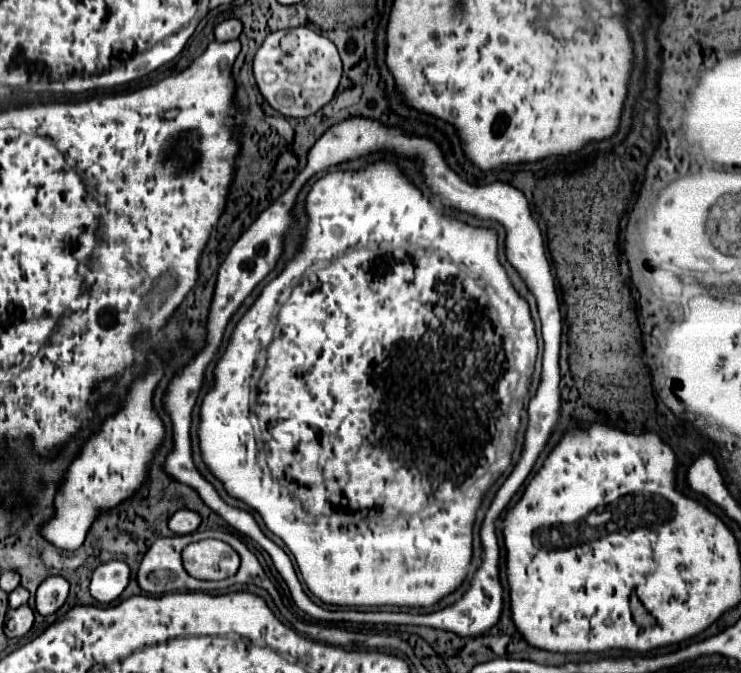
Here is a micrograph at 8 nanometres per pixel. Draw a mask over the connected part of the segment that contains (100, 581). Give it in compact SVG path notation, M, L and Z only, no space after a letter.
M109 562L95 568L91 578L91 596L101 604L115 602L129 586L131 568L125 562Z

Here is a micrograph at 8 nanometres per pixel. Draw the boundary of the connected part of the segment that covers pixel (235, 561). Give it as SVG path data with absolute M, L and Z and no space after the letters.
M201 540L183 550L185 570L201 580L223 580L239 570L239 554L221 540Z

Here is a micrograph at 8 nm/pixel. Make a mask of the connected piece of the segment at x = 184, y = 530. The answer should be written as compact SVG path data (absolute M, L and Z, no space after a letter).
M179 510L169 520L169 528L175 534L191 534L199 528L199 524L201 524L201 516L193 510Z

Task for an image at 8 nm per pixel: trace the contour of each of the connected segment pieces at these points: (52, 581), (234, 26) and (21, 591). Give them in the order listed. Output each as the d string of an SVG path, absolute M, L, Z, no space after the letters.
M49 576L37 590L35 602L37 602L37 612L41 616L49 616L57 612L69 594L69 582L61 576Z
M229 18L225 22L221 22L217 28L215 28L215 38L219 42L227 42L227 40L237 40L239 34L243 30L243 24L239 22L239 18Z
M23 586L15 588L15 590L9 594L9 606L11 606L11 608L23 606L23 604L27 604L27 600L29 600L29 592L27 592Z

